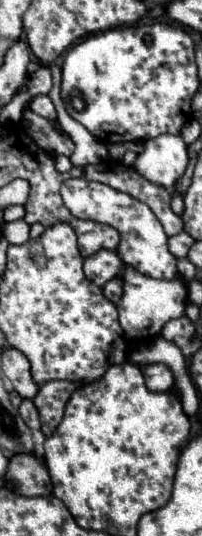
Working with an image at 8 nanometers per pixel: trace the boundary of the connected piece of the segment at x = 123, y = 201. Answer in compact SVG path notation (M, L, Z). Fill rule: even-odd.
M67 179L60 188L63 203L77 219L91 219L99 223L107 223L121 233L121 243L117 247L119 257L125 263L131 263L139 273L155 277L155 279L175 279L177 275L177 259L167 251L167 235L153 215L153 211L133 199L129 193L115 191L109 185L87 181L87 179Z

